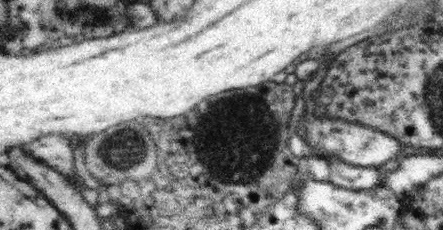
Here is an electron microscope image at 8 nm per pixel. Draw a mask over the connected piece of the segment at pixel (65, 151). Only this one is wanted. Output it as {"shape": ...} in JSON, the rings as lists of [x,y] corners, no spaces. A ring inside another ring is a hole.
{"shape":[[[50,135],[30,142],[26,149],[36,160],[47,164],[68,178],[77,174],[73,157],[73,143],[74,140],[62,137],[62,135]]]}

